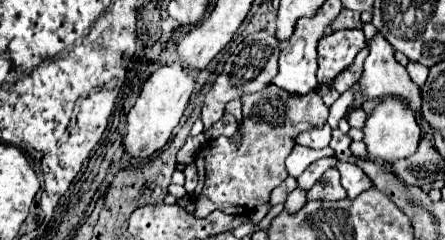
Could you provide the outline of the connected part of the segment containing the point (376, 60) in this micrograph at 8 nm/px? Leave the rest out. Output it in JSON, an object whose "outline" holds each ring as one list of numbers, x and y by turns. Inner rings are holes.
{"outline":[[376,33,368,43,370,55,364,61,364,73,360,77,362,93,368,97,380,95,404,95,410,101,410,107,420,113,420,89,410,79,406,67,394,59,394,47]]}

